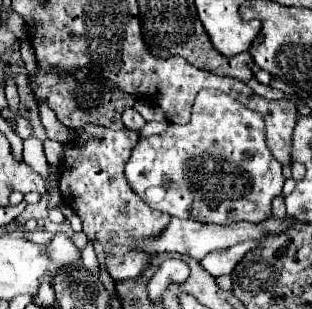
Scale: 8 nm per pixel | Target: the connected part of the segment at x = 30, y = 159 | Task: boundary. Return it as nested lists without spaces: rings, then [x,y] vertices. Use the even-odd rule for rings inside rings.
[[[30,136],[24,140],[24,162],[28,166],[32,166],[44,180],[46,180],[46,190],[50,192],[50,182],[48,182],[48,162],[46,162],[46,156],[44,156],[44,150],[42,150],[42,142],[36,138],[36,136]]]

